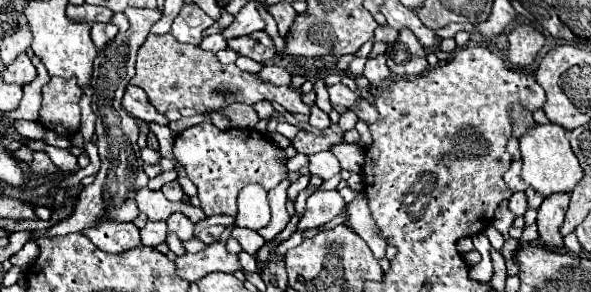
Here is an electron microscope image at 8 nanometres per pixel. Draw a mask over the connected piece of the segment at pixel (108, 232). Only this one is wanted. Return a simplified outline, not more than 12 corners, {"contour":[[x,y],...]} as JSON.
{"contour":[[102,221],[82,231],[98,249],[124,253],[142,247],[134,223]]}

